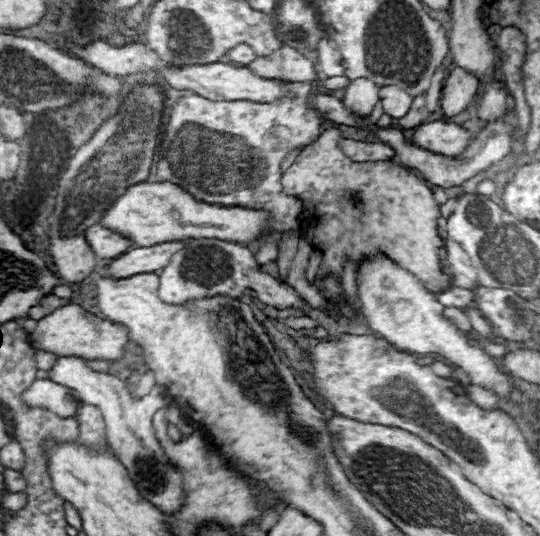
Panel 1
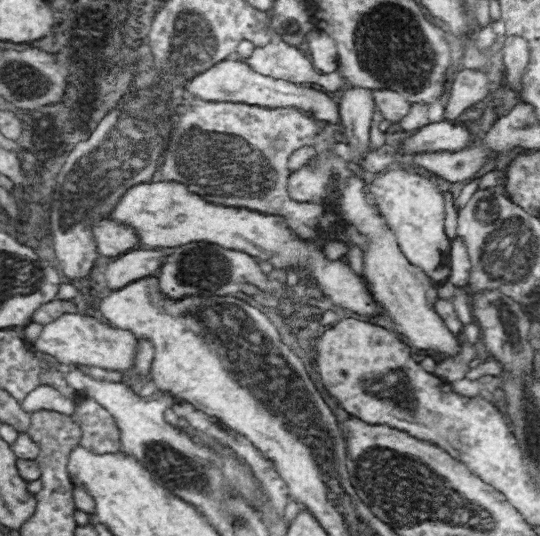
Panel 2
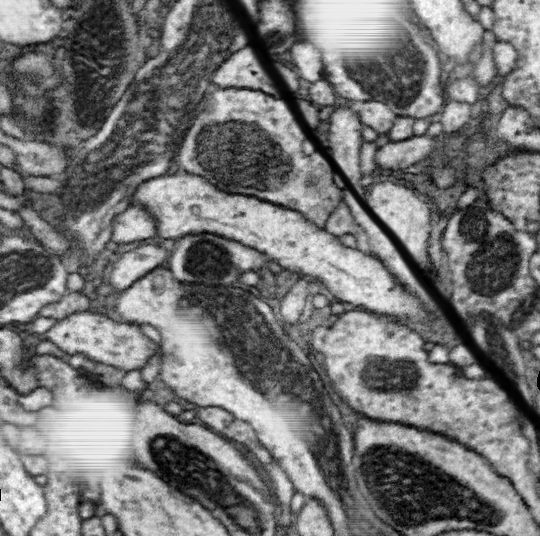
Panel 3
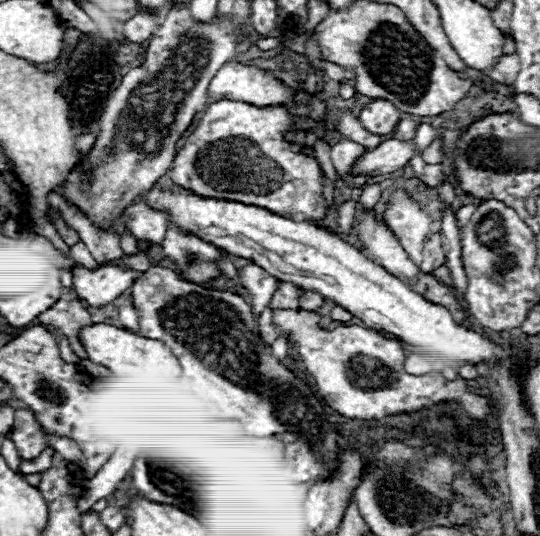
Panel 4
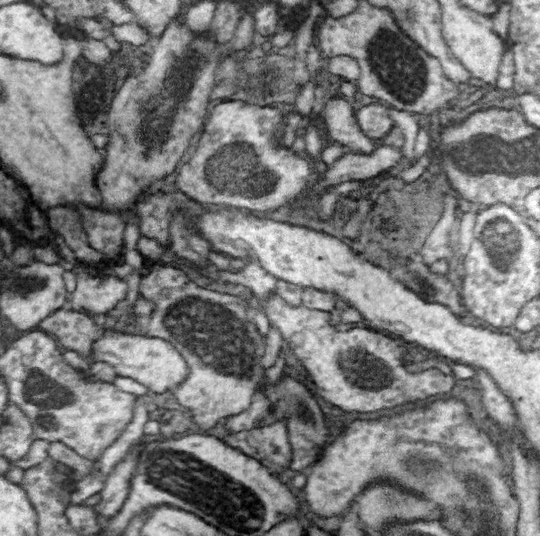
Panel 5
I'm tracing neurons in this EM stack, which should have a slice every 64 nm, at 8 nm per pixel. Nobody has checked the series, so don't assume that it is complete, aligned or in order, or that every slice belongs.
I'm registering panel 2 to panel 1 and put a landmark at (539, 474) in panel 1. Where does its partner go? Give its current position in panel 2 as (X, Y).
(528, 459)

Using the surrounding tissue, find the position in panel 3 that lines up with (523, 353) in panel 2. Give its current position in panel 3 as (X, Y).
(508, 364)

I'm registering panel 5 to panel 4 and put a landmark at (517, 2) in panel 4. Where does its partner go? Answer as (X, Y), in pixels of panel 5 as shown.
(511, 5)

